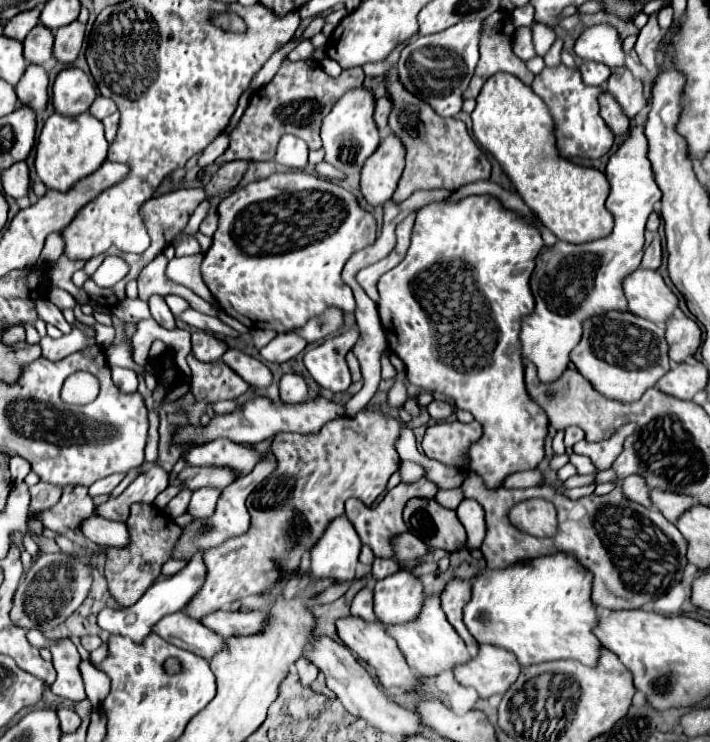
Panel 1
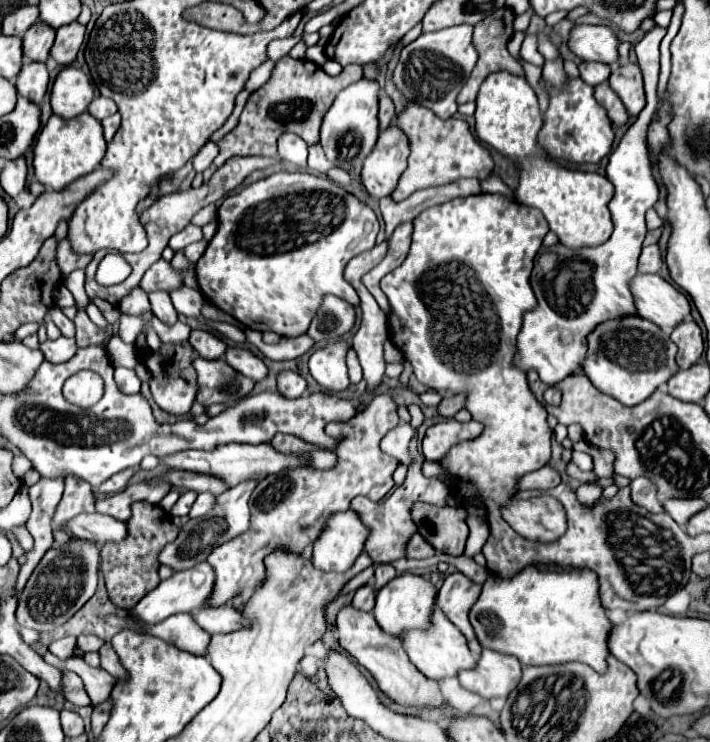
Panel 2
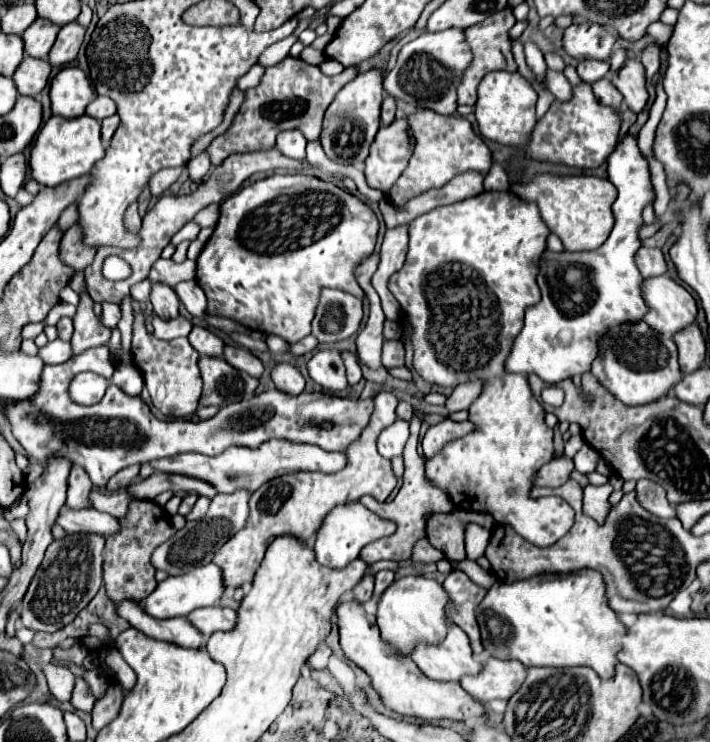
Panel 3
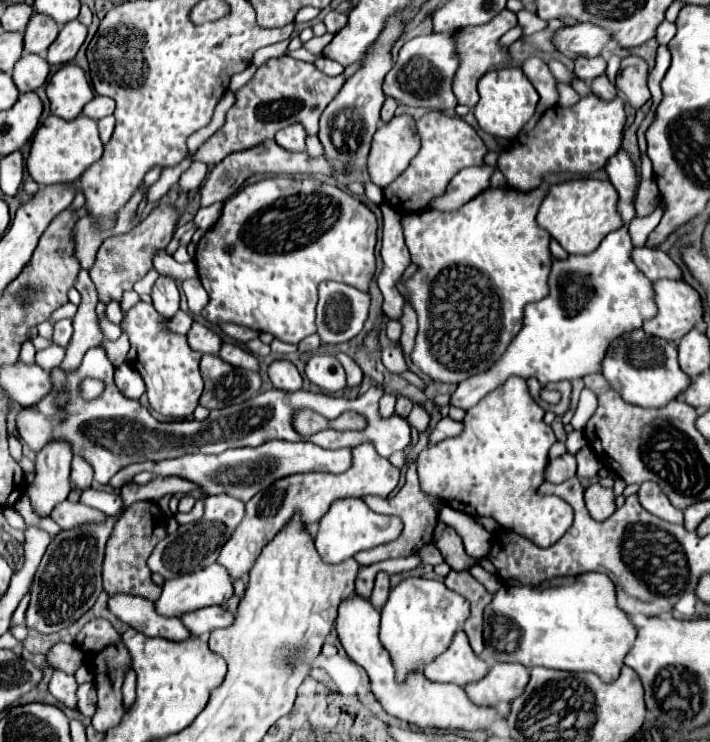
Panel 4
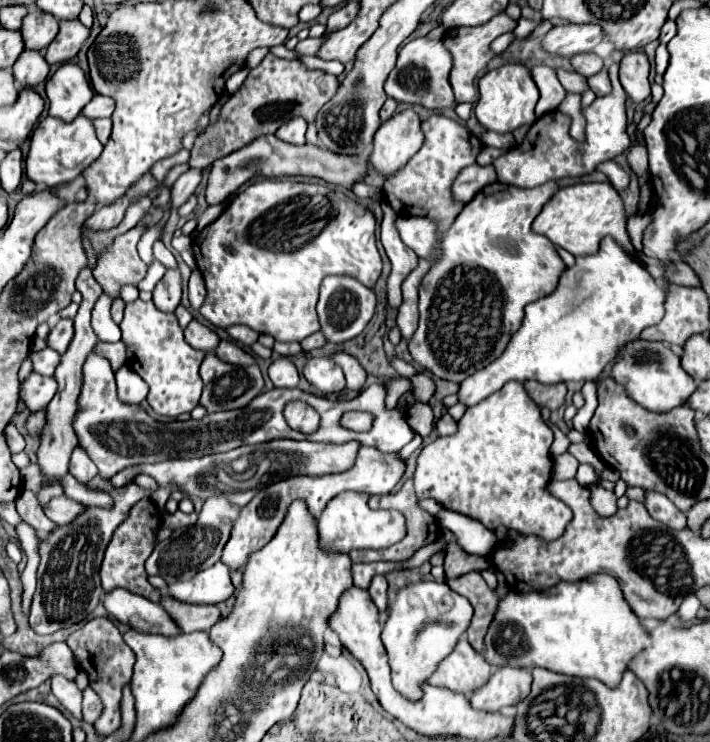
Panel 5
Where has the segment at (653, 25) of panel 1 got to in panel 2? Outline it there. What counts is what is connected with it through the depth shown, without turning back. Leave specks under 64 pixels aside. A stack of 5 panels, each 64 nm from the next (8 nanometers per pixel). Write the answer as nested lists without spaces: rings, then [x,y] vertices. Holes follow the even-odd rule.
[[[654,26],[634,46],[646,86],[646,106],[638,114],[636,122],[628,128],[618,148],[610,154],[610,162],[606,166],[606,178],[614,184],[614,196],[608,204],[608,210],[616,212],[612,236],[604,244],[578,250],[558,242],[552,248],[542,248],[542,252],[534,262],[530,284],[536,294],[538,306],[524,314],[522,330],[518,334],[516,344],[518,346],[516,366],[520,366],[522,370],[536,368],[540,380],[548,386],[558,384],[560,380],[564,380],[564,376],[580,368],[580,360],[584,358],[586,334],[596,324],[600,324],[600,320],[636,314],[636,308],[632,308],[632,294],[628,292],[628,280],[636,276],[638,258],[646,236],[644,216],[660,198],[660,188],[652,176],[652,164],[648,158],[646,130],[652,120],[652,112],[656,110],[658,104],[658,90],[656,90],[660,72],[658,46],[664,34],[666,28]]]

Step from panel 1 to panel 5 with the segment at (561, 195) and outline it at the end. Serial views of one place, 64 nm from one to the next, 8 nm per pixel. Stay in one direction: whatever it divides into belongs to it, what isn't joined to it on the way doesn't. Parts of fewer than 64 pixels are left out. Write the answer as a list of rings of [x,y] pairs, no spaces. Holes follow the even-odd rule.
[[[504,64],[496,70],[490,70],[478,80],[478,90],[480,90],[480,100],[474,108],[474,114],[486,130],[492,130],[498,134],[508,134],[508,132],[514,132],[516,128],[520,128],[522,124],[536,120],[534,106],[538,102],[538,88],[526,66]],[[580,182],[574,186],[560,188],[556,196],[552,196],[548,204],[544,204],[542,212],[536,216],[534,230],[538,234],[548,236],[556,246],[568,250],[572,256],[596,254],[604,236],[616,236],[616,240],[620,240],[620,244],[624,244],[624,248],[634,254],[626,232],[624,204],[610,182]]]

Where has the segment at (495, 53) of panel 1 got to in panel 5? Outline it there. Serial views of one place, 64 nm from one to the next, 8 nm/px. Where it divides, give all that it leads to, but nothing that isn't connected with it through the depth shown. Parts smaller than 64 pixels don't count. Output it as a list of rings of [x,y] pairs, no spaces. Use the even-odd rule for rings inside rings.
[[[501,12],[498,16],[494,16],[490,22],[482,24],[482,26],[472,26],[472,28],[452,28],[452,32],[444,34],[444,44],[448,46],[448,50],[454,56],[454,68],[450,72],[450,84],[456,96],[456,102],[468,102],[468,104],[476,104],[478,102],[478,90],[474,86],[476,76],[488,66],[488,62],[496,56],[490,50],[490,44],[494,38],[498,38],[504,32],[512,32],[516,28],[516,20],[512,20],[508,14]]]

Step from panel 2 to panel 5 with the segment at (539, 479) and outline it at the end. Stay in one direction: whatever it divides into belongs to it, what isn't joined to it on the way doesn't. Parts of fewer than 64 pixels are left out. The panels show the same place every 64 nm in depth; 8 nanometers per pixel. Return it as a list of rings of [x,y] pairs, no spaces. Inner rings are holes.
[[[564,452],[562,456],[554,458],[554,468],[552,468],[552,480],[564,480],[564,478],[574,478],[578,470],[578,460],[570,454]]]

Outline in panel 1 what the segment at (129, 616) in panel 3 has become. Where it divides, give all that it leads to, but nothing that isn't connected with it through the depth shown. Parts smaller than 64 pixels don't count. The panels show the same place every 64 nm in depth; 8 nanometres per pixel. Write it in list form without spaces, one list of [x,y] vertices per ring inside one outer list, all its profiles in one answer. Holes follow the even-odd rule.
[[[182,612],[164,616],[152,630],[170,644],[192,650],[206,660],[226,648],[226,640],[218,632],[206,628],[198,620],[188,620],[188,616],[184,616]]]

